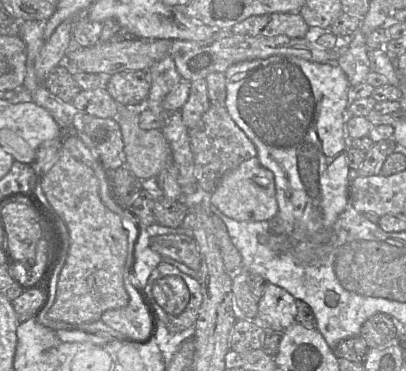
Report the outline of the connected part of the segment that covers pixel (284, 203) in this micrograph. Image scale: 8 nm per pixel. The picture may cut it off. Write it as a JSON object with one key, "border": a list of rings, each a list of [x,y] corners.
{"border":[[[276,55],[276,56],[271,56],[269,58],[265,59],[255,59],[255,60],[250,60],[250,61],[242,61],[239,63],[236,63],[232,66],[230,66],[226,72],[224,73],[224,76],[226,78],[226,101],[225,101],[225,108],[227,109],[230,117],[232,120],[235,122],[235,124],[247,135],[247,137],[254,143],[254,145],[257,148],[257,157],[261,164],[272,171],[274,174],[274,179],[275,179],[275,188],[276,188],[276,199],[277,199],[277,204],[278,204],[278,213],[277,215],[283,220],[285,223],[285,233],[289,235],[290,237],[293,238],[294,241],[303,239],[304,237],[310,237],[311,235],[316,235],[316,234],[329,234],[332,231],[333,225],[336,222],[337,218],[339,215],[347,208],[349,205],[349,186],[350,182],[352,180],[352,174],[358,175],[357,172],[353,173],[351,169],[348,166],[347,163],[347,148],[349,146],[349,142],[347,139],[346,135],[346,120],[348,119],[347,117],[347,109],[348,106],[350,105],[352,101],[352,96],[351,96],[351,86],[350,83],[347,79],[347,76],[343,72],[343,70],[335,63],[335,62],[327,62],[327,63],[316,63],[312,61],[308,61],[305,59],[301,59],[295,56],[285,56],[285,55]]]}

